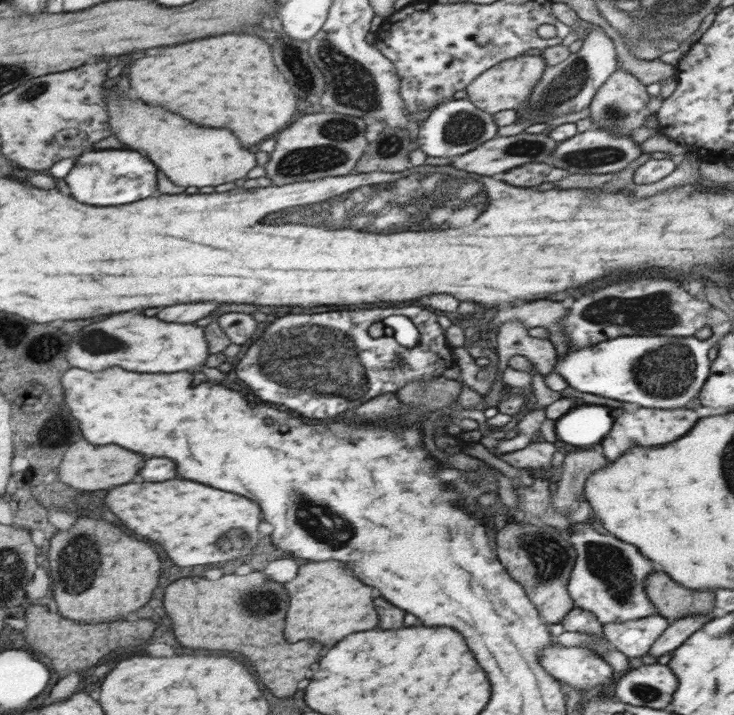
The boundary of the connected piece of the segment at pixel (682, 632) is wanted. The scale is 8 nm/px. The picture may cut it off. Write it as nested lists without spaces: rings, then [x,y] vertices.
[[[712,614],[710,616],[688,615],[684,618],[670,620],[668,628],[656,639],[648,653],[658,658],[676,650],[688,636],[692,636],[698,628],[702,628],[702,624],[710,622],[712,618],[714,618]]]

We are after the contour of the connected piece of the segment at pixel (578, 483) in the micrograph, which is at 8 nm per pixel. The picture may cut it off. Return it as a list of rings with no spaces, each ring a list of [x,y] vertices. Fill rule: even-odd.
[[[566,448],[566,456],[561,466],[562,475],[557,482],[558,490],[551,496],[556,512],[568,516],[570,511],[566,510],[574,510],[578,505],[576,500],[581,494],[585,494],[587,478],[594,470],[600,470],[606,464],[608,460],[604,458],[604,454],[592,448]]]

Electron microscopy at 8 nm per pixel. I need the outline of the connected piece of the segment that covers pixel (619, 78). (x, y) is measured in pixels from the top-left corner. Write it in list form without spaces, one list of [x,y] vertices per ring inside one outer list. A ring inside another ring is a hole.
[[[616,70],[594,95],[589,106],[590,120],[593,122],[593,126],[597,128],[631,136],[631,132],[635,128],[646,126],[648,117],[657,115],[656,112],[650,112],[648,109],[650,98],[651,95],[646,91],[646,85],[642,84],[633,74],[625,70]]]

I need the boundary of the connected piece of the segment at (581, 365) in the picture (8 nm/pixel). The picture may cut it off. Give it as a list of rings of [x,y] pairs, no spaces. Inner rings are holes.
[[[620,336],[589,348],[569,350],[554,363],[554,373],[560,375],[568,388],[580,392],[632,402],[644,408],[670,410],[688,408],[686,404],[699,396],[710,374],[712,361],[708,351],[714,347],[718,336],[698,340],[695,336]]]

